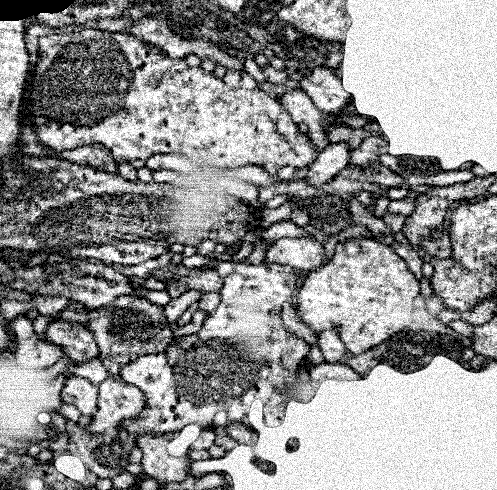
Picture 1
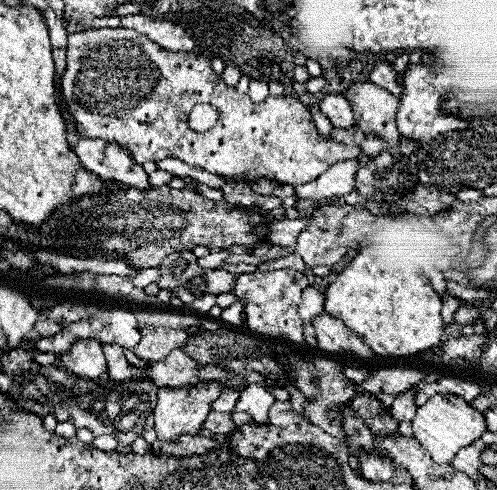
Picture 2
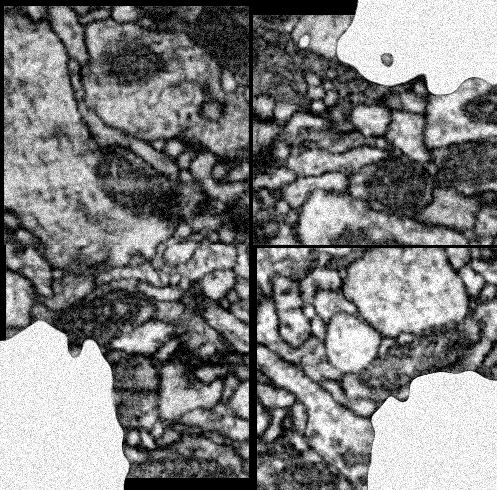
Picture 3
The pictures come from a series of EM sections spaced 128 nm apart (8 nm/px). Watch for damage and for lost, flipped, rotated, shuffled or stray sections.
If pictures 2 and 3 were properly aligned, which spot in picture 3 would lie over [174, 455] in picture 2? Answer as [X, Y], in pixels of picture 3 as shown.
[177, 457]

